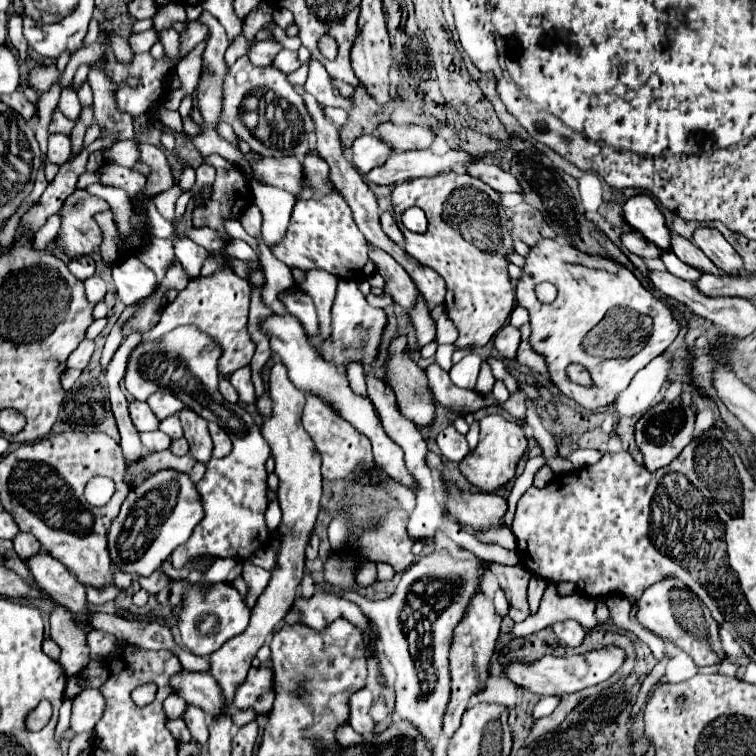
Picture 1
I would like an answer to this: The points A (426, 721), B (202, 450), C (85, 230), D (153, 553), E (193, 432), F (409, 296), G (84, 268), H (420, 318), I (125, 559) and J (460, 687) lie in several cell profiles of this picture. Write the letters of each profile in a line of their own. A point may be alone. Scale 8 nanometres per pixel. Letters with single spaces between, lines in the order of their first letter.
A
B E
C
D I
F
G
H
J

